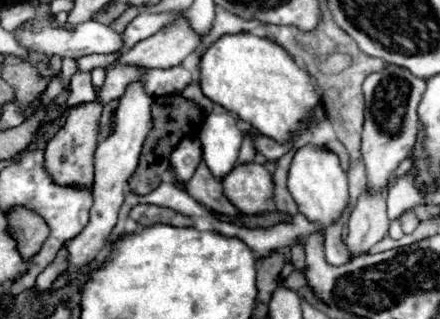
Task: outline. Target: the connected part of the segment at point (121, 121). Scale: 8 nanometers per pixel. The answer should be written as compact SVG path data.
M131 84L119 100L119 108L115 112L113 134L97 144L97 150L95 150L95 184L91 190L95 202L91 206L89 224L85 226L85 230L79 236L75 236L63 244L63 248L67 250L67 278L69 280L77 278L81 268L91 264L101 254L101 250L105 248L105 244L109 240L109 234L117 222L117 212L123 204L127 180L137 168L141 146L145 142L145 136L151 130L151 102L153 100L143 92L141 84Z

